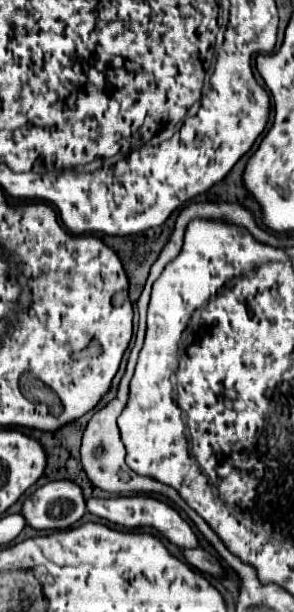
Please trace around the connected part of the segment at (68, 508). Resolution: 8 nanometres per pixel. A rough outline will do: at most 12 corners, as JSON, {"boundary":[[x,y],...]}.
{"boundary":[[51,481],[21,513],[37,531],[67,529],[85,515],[75,481]]}

